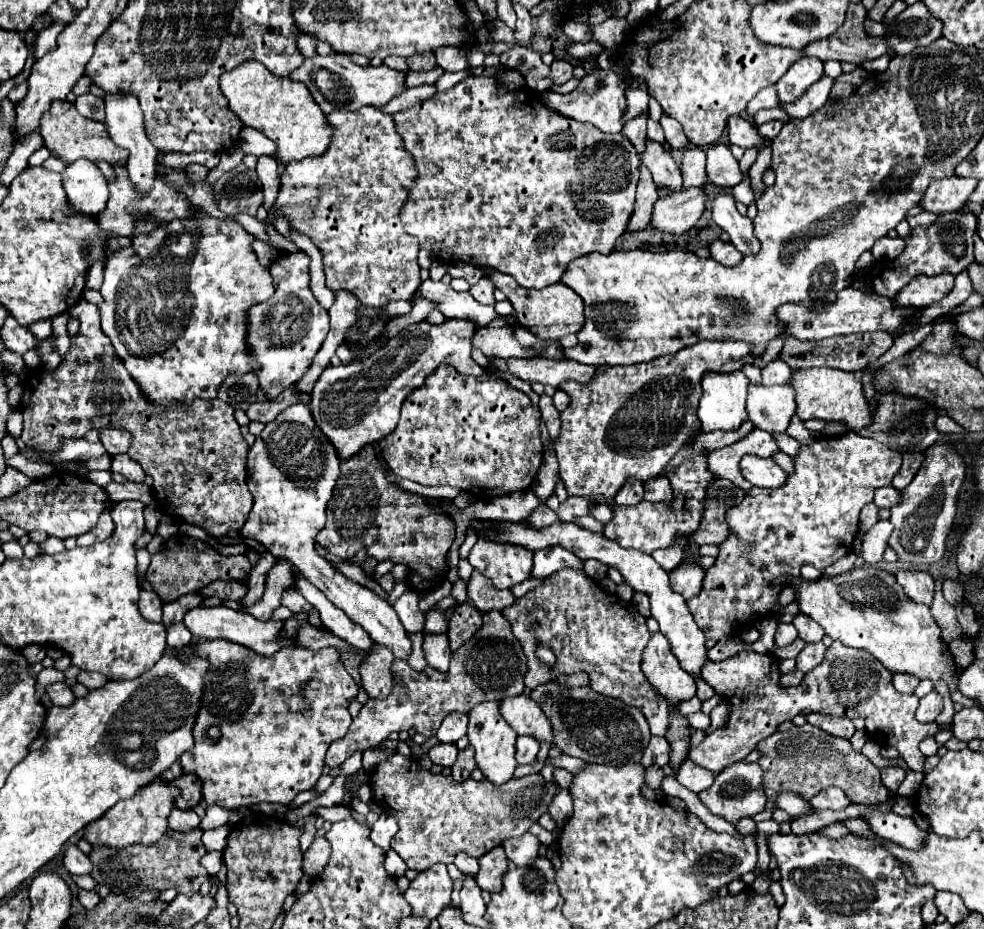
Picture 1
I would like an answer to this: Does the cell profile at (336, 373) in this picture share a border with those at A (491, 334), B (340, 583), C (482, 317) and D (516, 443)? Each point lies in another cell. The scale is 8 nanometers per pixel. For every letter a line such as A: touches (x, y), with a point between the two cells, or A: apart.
A: touches (472, 336)
B: touches (323, 433)
C: touches (464, 319)
D: touches (422, 385)

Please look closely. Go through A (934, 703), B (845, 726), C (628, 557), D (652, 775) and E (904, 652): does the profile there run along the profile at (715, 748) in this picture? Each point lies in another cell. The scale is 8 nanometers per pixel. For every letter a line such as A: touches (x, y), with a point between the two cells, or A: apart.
A: touches (920, 720)
B: touches (830, 715)
C: touches (701, 668)
D: apart
E: touches (867, 652)

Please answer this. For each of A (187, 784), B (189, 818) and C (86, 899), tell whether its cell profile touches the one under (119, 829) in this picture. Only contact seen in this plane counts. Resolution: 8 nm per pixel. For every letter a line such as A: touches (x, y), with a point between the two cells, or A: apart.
A: touches (177, 795)
B: touches (169, 817)
C: apart

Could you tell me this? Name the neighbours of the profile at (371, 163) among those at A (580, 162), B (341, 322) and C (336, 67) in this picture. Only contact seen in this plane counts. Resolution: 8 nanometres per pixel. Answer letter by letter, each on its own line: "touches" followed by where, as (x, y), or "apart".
A: touches (411, 185)
B: touches (351, 292)
C: touches (355, 110)

